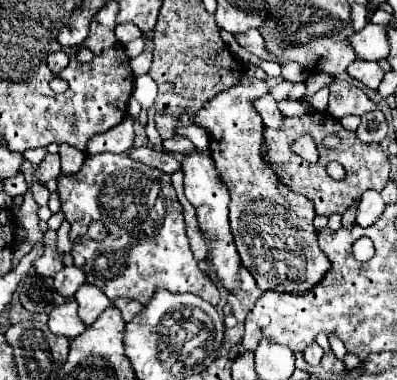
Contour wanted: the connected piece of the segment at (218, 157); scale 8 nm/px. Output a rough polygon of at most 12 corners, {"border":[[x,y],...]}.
{"border":[[241,76],[195,114],[219,180],[249,212],[249,272],[259,290],[303,296],[331,262],[313,202],[261,156]]}

